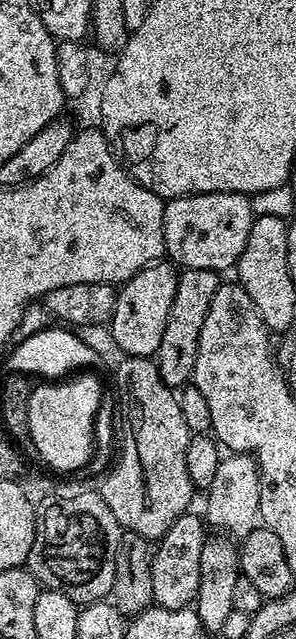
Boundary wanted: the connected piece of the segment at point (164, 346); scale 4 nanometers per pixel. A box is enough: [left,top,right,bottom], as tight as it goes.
[155,268,223,388]

